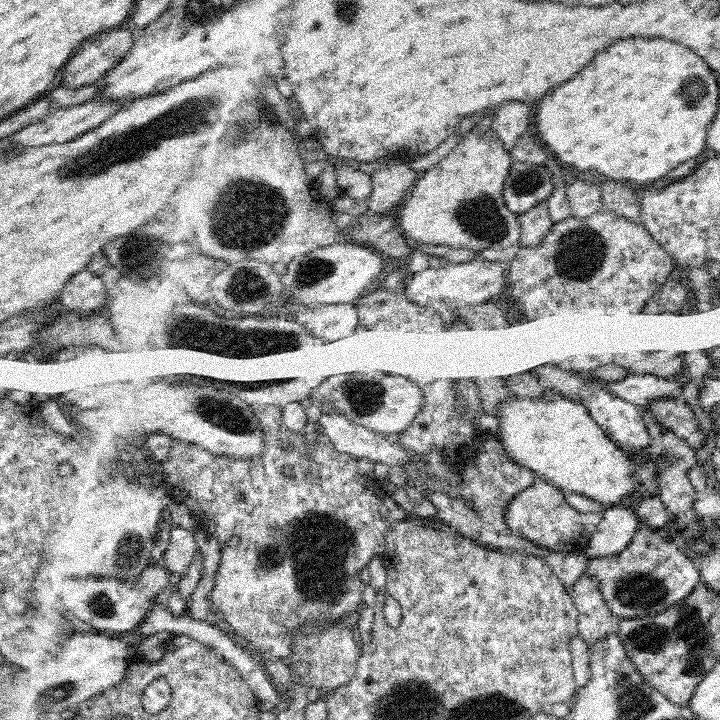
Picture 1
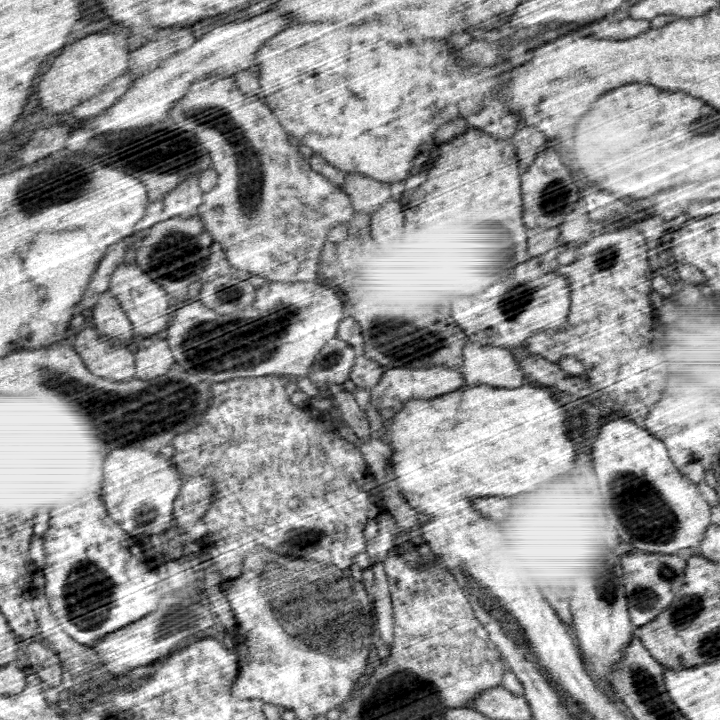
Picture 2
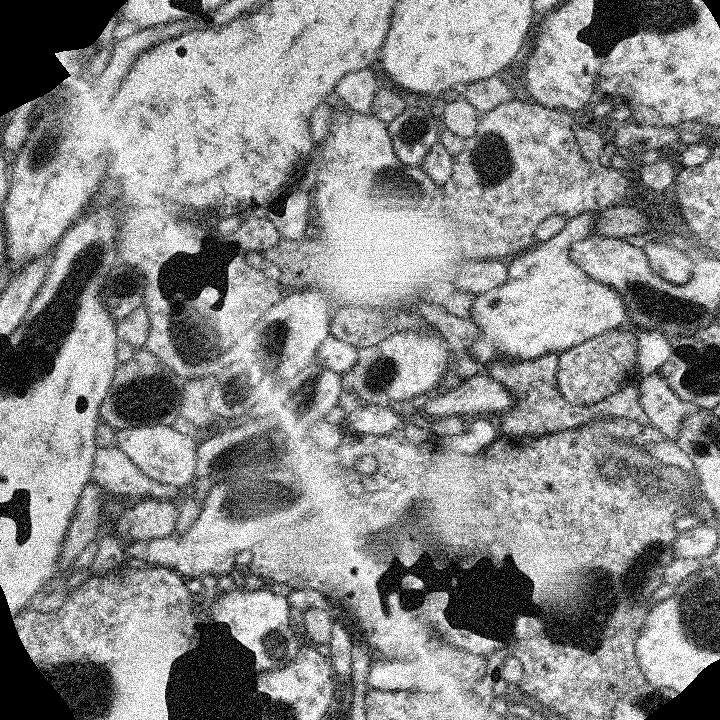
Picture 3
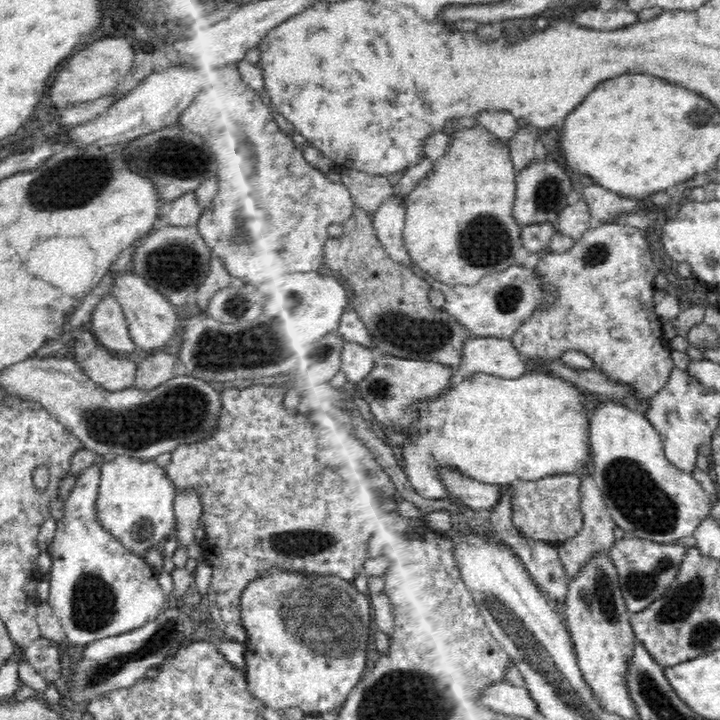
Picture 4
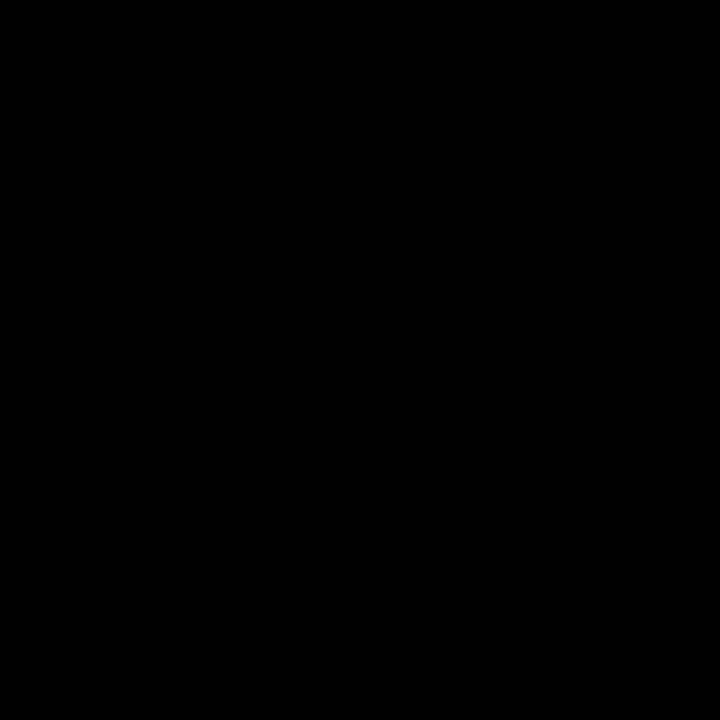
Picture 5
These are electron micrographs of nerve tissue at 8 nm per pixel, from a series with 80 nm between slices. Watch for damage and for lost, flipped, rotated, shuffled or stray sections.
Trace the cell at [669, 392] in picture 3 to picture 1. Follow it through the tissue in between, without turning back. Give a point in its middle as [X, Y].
[595, 619]

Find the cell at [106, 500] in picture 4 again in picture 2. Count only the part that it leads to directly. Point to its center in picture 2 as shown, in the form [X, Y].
[141, 488]

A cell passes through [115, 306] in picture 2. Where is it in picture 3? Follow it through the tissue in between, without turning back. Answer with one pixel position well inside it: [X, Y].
[113, 471]

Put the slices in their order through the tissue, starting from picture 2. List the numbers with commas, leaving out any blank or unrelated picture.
2, 4, 3, 1

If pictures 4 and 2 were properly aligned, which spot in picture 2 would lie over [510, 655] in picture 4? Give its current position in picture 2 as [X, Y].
[513, 663]

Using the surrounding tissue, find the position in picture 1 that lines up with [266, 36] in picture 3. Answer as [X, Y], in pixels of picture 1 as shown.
[467, 25]

